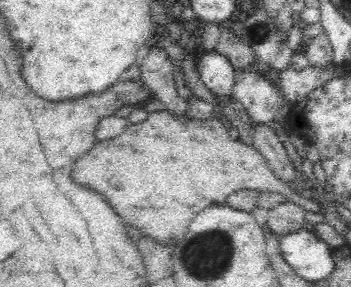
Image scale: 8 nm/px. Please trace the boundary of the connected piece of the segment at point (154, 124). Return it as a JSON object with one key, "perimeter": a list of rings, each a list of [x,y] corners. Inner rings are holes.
{"perimeter":[[[168,110],[152,111],[145,121],[131,124],[122,135],[98,143],[90,153],[86,153],[74,167],[72,179],[80,185],[86,185],[100,193],[114,211],[120,215],[124,223],[130,223],[142,233],[152,235],[158,243],[166,246],[176,246],[184,239],[188,231],[188,223],[202,209],[210,205],[222,205],[228,197],[238,190],[254,190],[257,192],[278,192],[288,203],[296,204],[307,212],[323,215],[324,211],[318,203],[293,190],[293,187],[281,182],[275,175],[268,162],[253,146],[247,146],[242,140],[232,139],[228,130],[230,124],[220,117],[200,121],[185,115],[174,116]]]}

